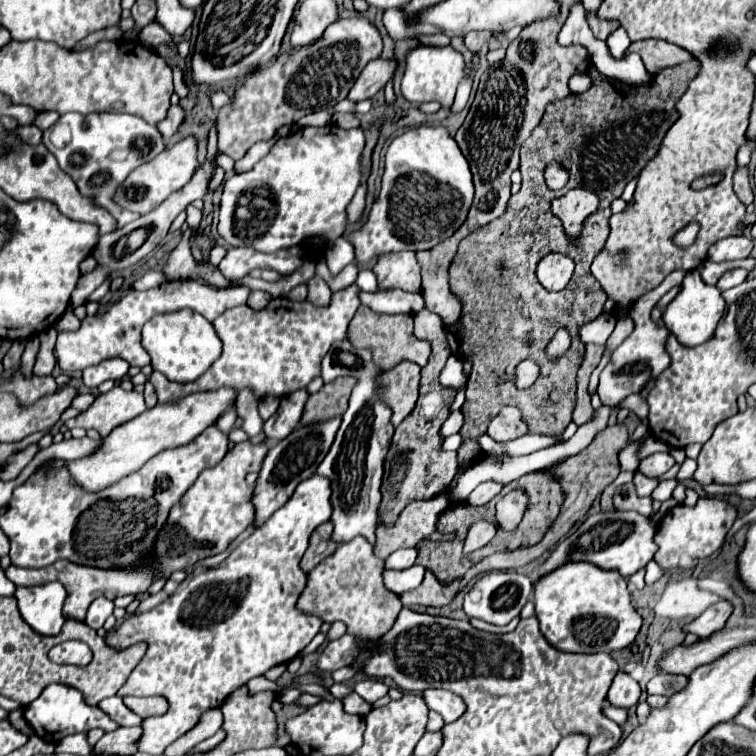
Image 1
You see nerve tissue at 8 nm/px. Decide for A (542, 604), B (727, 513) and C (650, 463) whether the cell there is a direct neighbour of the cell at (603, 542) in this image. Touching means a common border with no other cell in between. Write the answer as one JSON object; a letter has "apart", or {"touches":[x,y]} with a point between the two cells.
{"A":{"touches":[590,564]},"B":{"touches":[655,541]},"C":"apart"}

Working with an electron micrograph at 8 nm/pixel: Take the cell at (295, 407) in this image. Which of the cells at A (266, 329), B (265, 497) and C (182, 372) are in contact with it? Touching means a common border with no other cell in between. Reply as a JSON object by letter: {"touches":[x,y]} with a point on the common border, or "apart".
{"A":{"touches":[292,391]},"B":{"touches":[285,436]},"C":"apart"}

